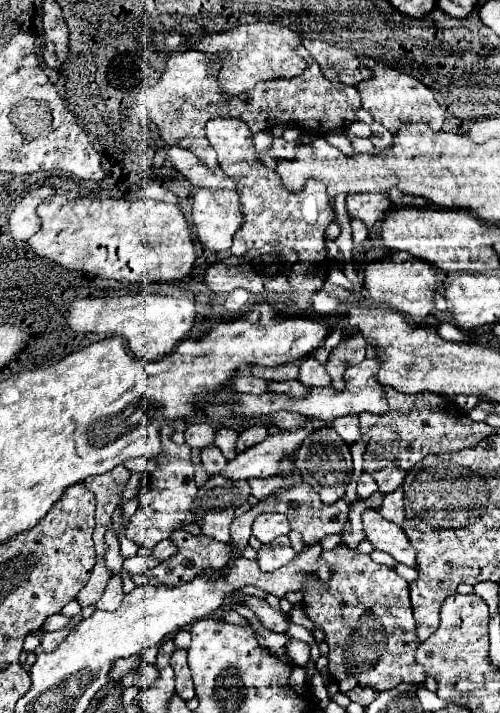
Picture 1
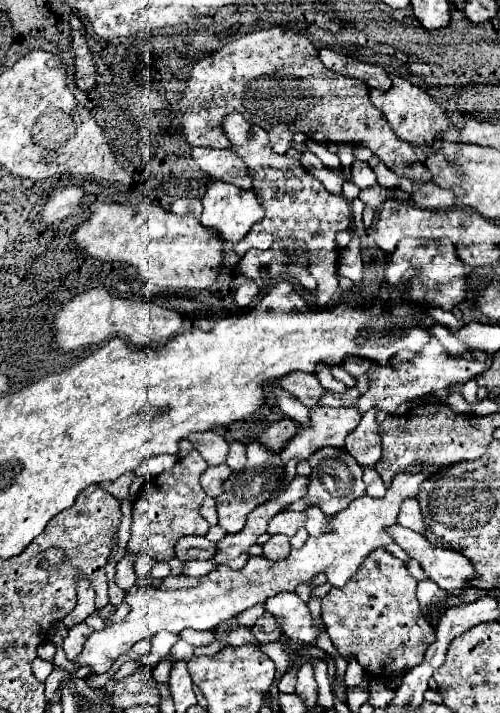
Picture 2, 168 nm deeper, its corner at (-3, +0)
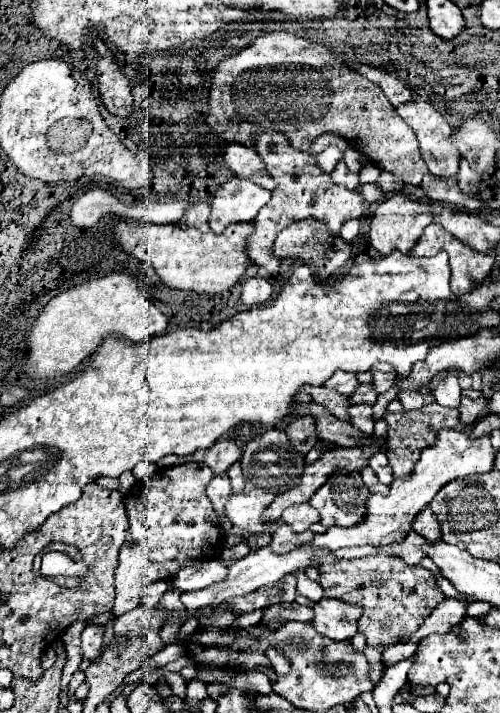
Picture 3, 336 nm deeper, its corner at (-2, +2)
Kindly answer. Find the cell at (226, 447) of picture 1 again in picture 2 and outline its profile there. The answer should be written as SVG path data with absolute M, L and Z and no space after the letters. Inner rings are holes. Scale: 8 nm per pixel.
M240 442L230 444L226 464L232 468L232 472L238 472L238 470L244 468L244 464L246 464L246 448L244 448L244 444L240 444Z

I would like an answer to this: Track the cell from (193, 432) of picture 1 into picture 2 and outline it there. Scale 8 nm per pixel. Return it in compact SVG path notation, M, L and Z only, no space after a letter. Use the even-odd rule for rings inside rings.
M204 432L198 434L194 448L202 454L202 458L210 464L210 466L218 466L226 462L226 454L228 454L228 442L216 434L216 432Z

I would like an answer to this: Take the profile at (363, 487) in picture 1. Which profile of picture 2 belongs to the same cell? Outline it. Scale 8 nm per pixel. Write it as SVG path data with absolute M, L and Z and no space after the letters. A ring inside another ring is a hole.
M364 468L364 482L366 482L366 494L368 496L382 498L386 494L386 486L374 468Z

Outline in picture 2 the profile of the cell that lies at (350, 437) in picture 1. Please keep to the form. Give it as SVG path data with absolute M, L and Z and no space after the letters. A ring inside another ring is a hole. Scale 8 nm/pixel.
M370 410L362 416L362 424L346 438L346 450L356 458L356 462L364 468L374 468L382 458L382 442L376 424L378 410Z

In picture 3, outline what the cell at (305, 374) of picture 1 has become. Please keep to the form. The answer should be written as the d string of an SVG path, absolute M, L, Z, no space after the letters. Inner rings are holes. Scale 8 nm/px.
M339 370L339 372L335 372L335 374L325 382L325 388L337 390L339 394L349 396L349 394L355 392L357 384L359 384L359 382L357 382L357 378L355 378L353 372L343 372L343 370Z

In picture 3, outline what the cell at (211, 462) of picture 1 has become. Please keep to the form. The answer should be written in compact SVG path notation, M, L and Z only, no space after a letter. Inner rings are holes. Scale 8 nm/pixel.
M217 474L217 476L213 476L213 480L211 480L209 486L207 486L207 496L209 496L209 500L213 502L213 506L215 506L215 510L217 510L219 514L223 514L223 506L225 506L225 502L227 502L229 494L231 494L229 476L227 476L227 474Z

